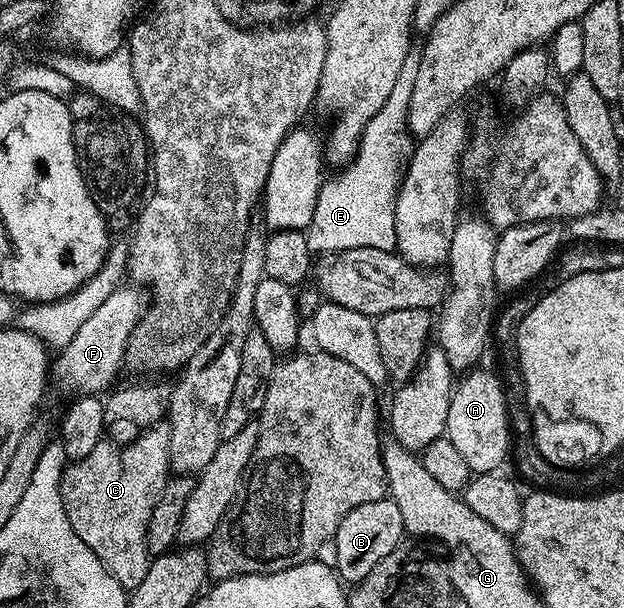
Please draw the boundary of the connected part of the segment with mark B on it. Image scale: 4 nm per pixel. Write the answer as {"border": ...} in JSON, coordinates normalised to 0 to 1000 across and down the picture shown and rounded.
{"border":[[[623,817],[591,824],[585,831],[572,831],[546,857],[537,873],[537,895],[540,896],[540,923],[535,938],[551,961],[567,962],[577,959],[591,942],[598,942],[598,929],[611,923],[611,916],[623,916],[630,903],[647,891],[649,875],[643,857],[643,837]]]}

